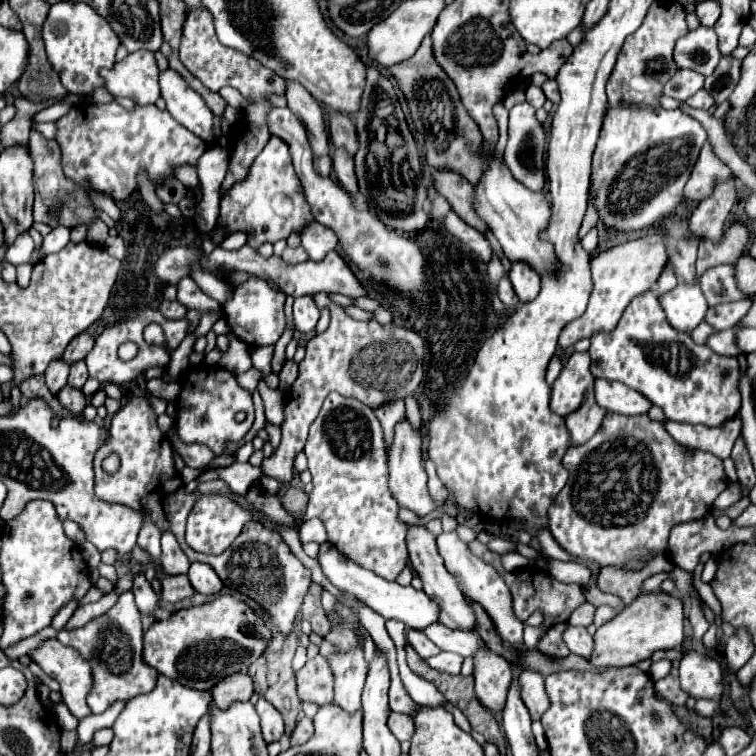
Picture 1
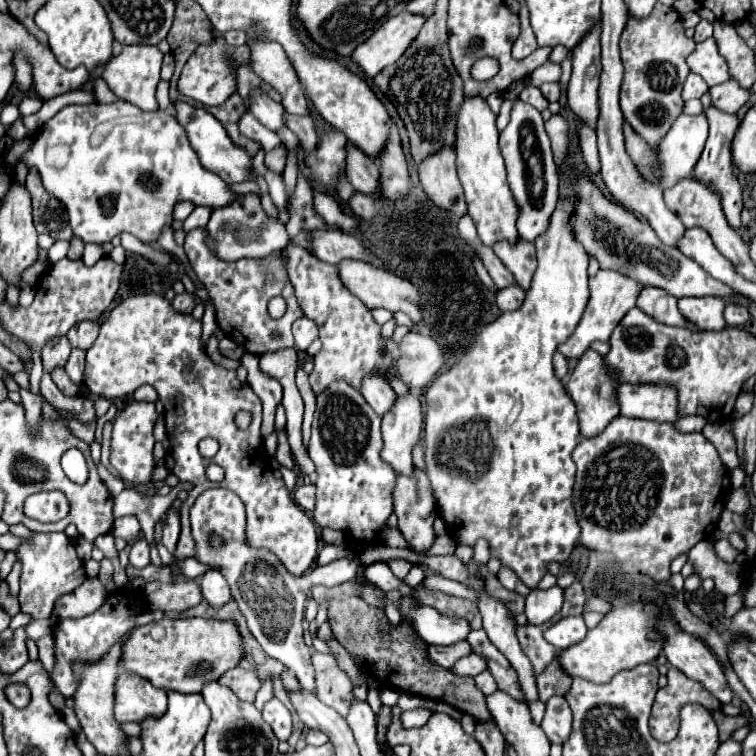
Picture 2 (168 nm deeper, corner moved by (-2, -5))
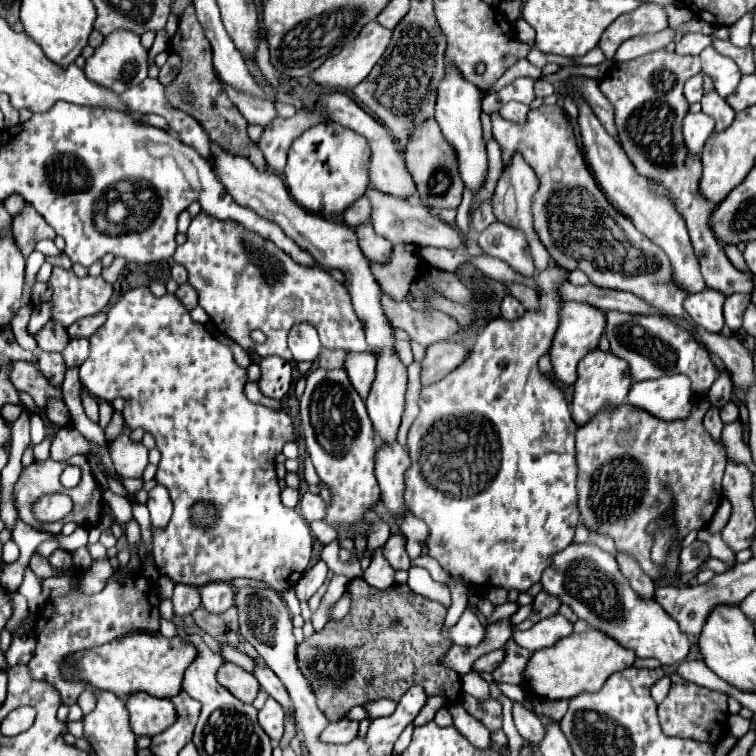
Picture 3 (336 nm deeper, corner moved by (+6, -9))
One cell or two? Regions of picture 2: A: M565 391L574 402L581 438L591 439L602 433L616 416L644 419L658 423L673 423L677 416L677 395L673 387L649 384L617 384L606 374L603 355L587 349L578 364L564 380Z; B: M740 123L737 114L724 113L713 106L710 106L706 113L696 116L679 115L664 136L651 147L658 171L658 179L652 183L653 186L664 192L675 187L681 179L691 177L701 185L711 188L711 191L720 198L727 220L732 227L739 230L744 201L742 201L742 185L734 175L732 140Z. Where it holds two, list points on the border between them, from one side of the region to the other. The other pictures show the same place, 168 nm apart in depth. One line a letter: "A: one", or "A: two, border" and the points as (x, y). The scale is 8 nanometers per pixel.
A: two, border (618, 385), (614, 389), (613, 397), (619, 414)
B: two, border (705, 113), (708, 124), (707, 137), (700, 155), (692, 168), (691, 176)

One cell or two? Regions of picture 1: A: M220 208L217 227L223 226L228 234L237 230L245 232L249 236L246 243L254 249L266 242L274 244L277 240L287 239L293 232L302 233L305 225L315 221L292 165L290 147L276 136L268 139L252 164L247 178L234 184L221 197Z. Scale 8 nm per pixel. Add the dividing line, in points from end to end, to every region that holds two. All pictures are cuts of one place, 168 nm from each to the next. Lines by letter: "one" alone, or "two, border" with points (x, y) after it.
A: one

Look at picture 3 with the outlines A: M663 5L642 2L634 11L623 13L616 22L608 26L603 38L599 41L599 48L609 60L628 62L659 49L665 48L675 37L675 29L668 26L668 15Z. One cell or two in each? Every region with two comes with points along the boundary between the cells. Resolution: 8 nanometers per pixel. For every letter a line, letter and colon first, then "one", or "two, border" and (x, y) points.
A: two, border (668, 27), (656, 33), (628, 38), (616, 49), (613, 59)

